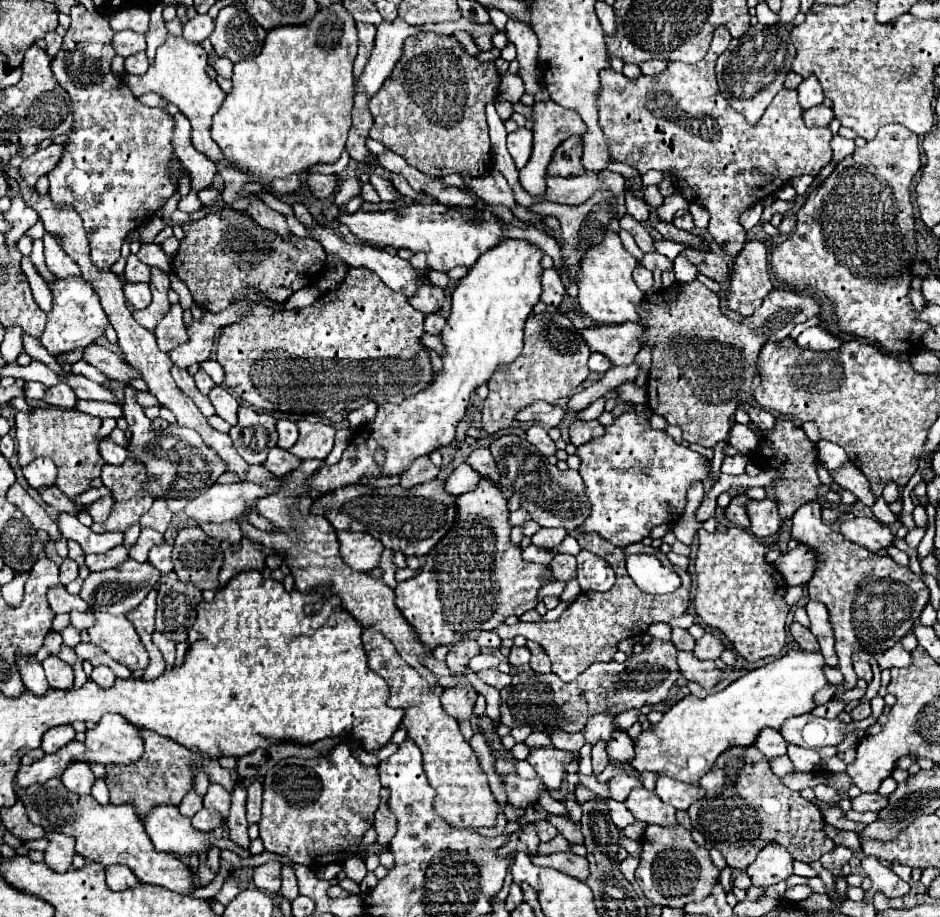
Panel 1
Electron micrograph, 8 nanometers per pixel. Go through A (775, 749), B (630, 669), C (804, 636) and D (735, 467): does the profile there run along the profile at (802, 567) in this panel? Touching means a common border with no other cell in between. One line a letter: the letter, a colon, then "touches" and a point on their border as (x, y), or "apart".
A: apart
B: apart
C: apart
D: apart

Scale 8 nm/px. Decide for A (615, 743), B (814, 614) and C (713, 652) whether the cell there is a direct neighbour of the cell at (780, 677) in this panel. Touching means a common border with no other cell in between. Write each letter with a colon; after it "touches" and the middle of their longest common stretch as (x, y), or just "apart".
A: touches (634, 752)
B: touches (823, 658)
C: apart

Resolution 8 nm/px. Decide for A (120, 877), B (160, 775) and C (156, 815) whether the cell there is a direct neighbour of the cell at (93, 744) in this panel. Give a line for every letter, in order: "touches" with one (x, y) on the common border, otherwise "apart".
A: apart
B: touches (138, 759)
C: apart

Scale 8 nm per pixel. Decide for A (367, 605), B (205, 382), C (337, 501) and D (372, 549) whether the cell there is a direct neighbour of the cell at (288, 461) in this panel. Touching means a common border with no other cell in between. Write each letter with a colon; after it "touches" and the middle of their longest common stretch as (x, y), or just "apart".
A: touches (294, 469)
B: apart
C: apart
D: apart

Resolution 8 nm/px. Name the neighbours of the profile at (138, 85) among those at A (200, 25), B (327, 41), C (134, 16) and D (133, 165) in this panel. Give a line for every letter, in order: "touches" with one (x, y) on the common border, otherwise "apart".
A: touches (190, 41)
B: touches (215, 140)
C: apart
D: touches (129, 88)

